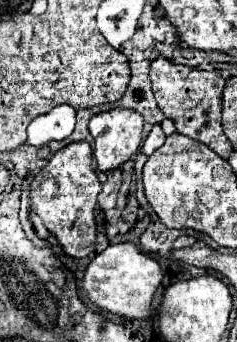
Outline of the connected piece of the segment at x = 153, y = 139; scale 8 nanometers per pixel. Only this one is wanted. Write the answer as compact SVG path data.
M155 124L153 130L149 132L149 136L147 136L145 142L143 142L143 154L145 154L145 156L151 156L163 142L165 142L165 134L163 134L161 126Z

